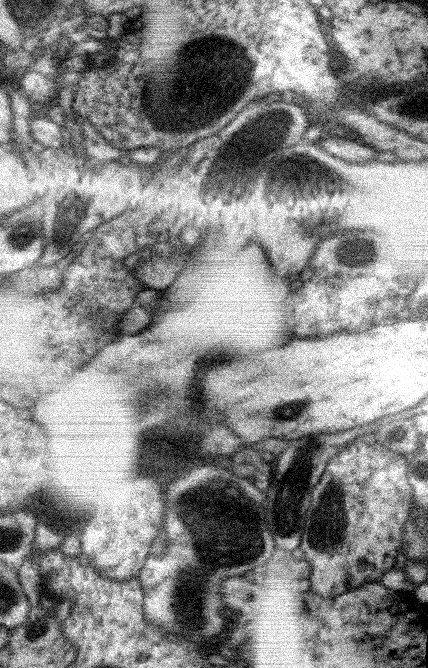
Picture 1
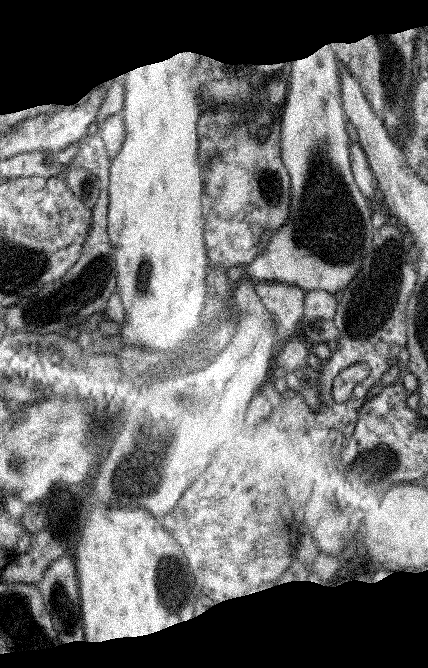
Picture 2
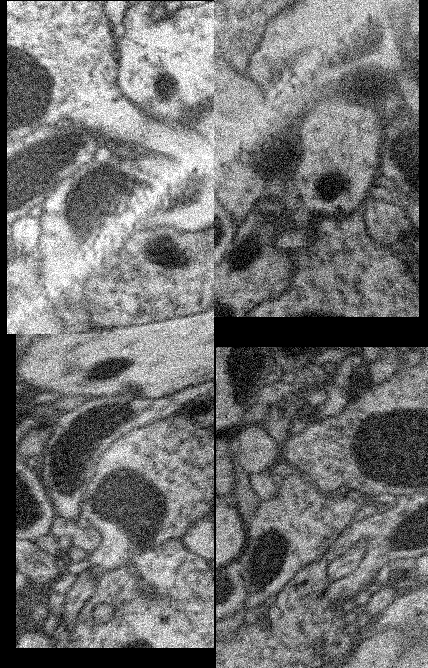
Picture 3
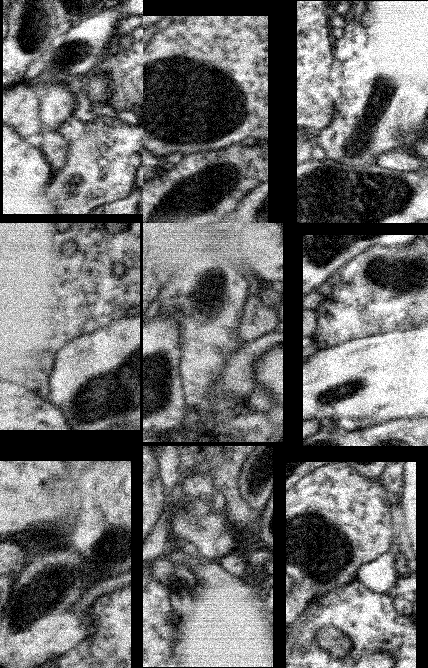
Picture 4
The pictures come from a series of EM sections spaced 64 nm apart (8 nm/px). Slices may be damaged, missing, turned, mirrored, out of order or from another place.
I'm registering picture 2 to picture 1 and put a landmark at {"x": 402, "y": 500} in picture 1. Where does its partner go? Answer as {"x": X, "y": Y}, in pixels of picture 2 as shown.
{"x": 24, "y": 187}

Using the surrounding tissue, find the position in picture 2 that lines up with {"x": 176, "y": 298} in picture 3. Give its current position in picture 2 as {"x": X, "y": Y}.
{"x": 220, "y": 179}

